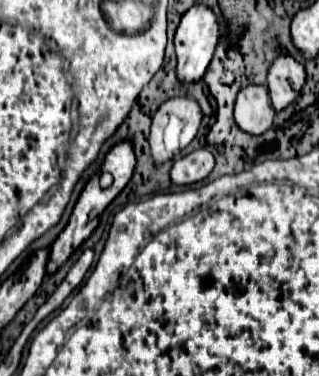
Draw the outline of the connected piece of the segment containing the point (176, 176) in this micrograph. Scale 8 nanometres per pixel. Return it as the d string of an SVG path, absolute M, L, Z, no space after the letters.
M197 149L181 159L177 159L169 171L171 183L175 185L191 185L203 181L213 171L215 159L207 149Z

